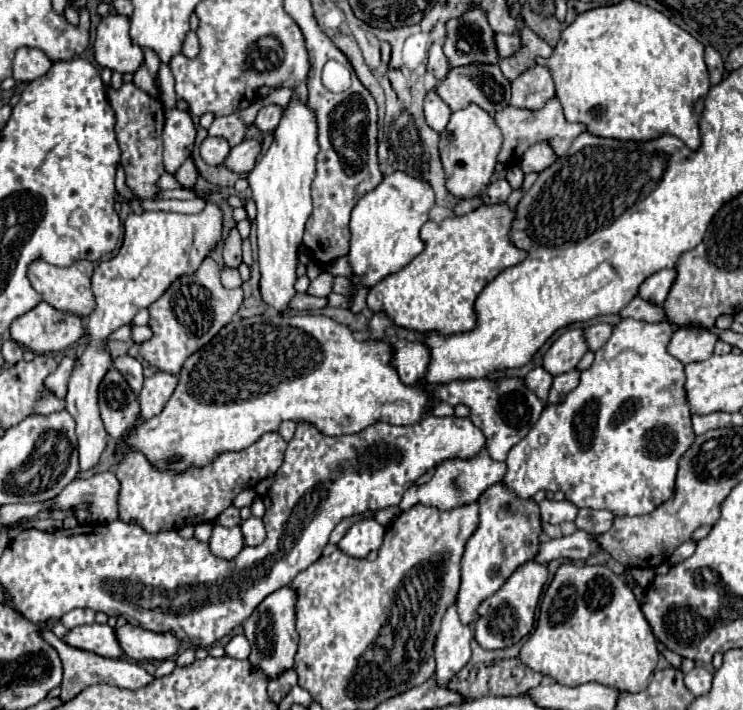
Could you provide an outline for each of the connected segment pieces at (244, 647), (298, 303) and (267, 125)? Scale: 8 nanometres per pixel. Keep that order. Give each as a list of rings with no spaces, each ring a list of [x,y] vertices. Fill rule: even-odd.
[[[236,634],[228,644],[226,644],[226,654],[232,658],[248,658],[250,656],[250,642],[244,634]]]
[[[296,294],[290,302],[292,310],[318,310],[324,306],[328,306],[328,298],[318,298],[310,294]]]
[[[268,104],[268,106],[262,106],[254,124],[262,130],[262,132],[272,132],[278,122],[280,122],[280,116],[282,116],[282,106],[278,104]]]

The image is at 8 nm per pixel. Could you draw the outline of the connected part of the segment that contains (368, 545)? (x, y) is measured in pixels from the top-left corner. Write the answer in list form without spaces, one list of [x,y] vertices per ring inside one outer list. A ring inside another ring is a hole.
[[[364,518],[348,530],[348,534],[338,542],[338,546],[342,552],[354,558],[366,558],[372,550],[378,550],[382,546],[384,534],[384,526],[380,526],[374,518]]]

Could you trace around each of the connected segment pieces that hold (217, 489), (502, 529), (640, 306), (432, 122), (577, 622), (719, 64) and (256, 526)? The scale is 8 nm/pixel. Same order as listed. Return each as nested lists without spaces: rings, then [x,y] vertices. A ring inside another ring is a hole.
[[[268,432],[240,452],[220,454],[210,466],[190,468],[180,474],[156,470],[144,454],[126,454],[116,466],[118,480],[122,482],[120,518],[134,520],[152,534],[158,530],[178,530],[186,524],[210,522],[232,504],[238,492],[254,488],[262,478],[274,476],[284,460],[286,446],[288,442],[278,432]]]
[[[496,482],[478,498],[478,506],[480,524],[466,542],[462,556],[462,586],[458,592],[458,614],[466,624],[472,624],[478,618],[476,608],[484,598],[494,594],[518,566],[538,554],[542,540],[542,520],[536,500],[524,500],[502,482]]]
[[[636,296],[622,312],[620,312],[622,318],[636,318],[636,320],[644,320],[644,322],[650,322],[650,324],[658,324],[658,322],[664,322],[666,320],[666,310],[660,306],[660,304],[654,304],[654,302],[648,302],[648,300],[642,300],[640,296]]]
[[[432,88],[428,94],[426,94],[426,102],[424,102],[424,116],[426,116],[426,122],[432,130],[436,132],[442,132],[448,122],[450,122],[450,116],[452,116],[452,110],[450,106],[446,106],[446,102],[438,96],[436,88]]]
[[[566,562],[556,570],[554,580],[544,592],[540,604],[538,628],[522,646],[520,660],[534,672],[556,678],[558,684],[580,686],[586,682],[598,682],[616,690],[640,692],[648,686],[650,676],[656,668],[658,648],[650,624],[642,614],[640,602],[634,598],[624,576],[616,576],[606,566],[588,566],[588,564],[576,566],[572,562]]]
[[[706,46],[704,56],[706,56],[706,66],[710,70],[710,80],[712,80],[712,84],[718,84],[724,74],[724,60],[714,46]]]
[[[250,516],[246,522],[242,522],[242,534],[246,540],[246,546],[260,546],[266,538],[266,530],[260,518]]]

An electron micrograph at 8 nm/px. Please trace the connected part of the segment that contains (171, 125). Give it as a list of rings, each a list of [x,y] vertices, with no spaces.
[[[180,108],[168,110],[162,138],[164,138],[164,166],[166,172],[174,174],[192,154],[194,148],[196,126],[192,122],[190,112]]]

